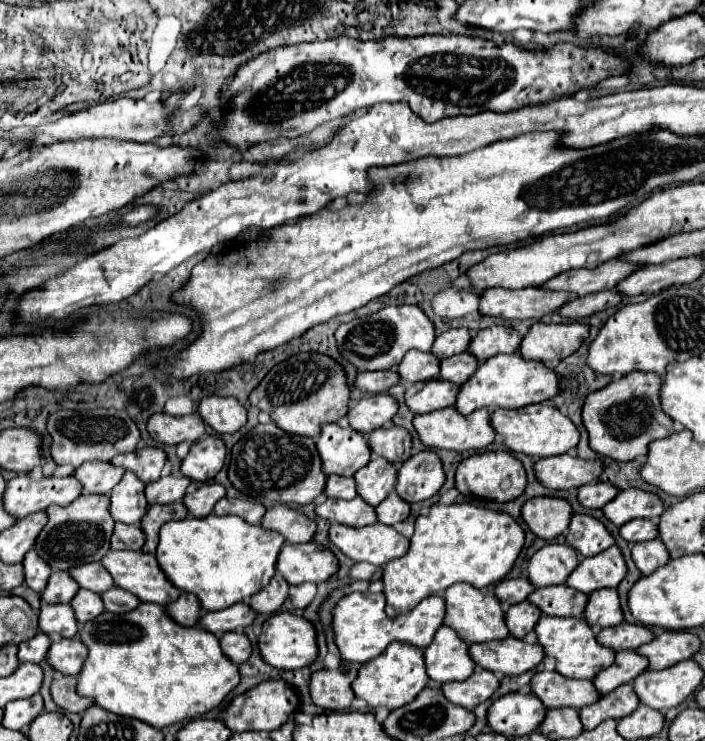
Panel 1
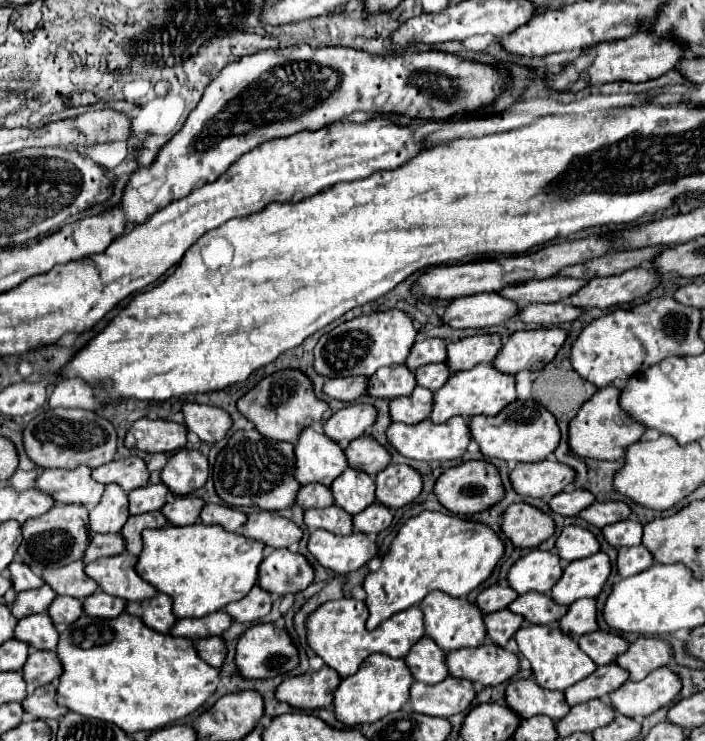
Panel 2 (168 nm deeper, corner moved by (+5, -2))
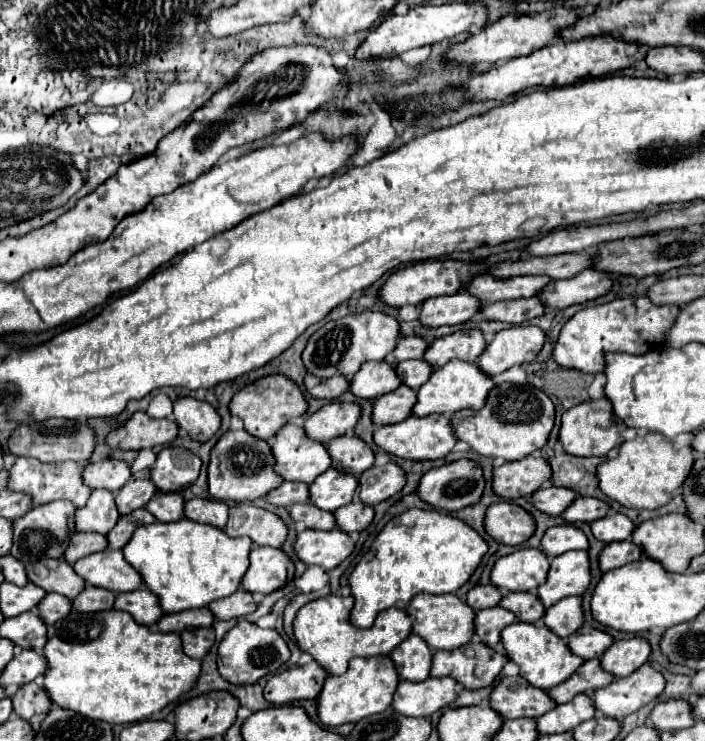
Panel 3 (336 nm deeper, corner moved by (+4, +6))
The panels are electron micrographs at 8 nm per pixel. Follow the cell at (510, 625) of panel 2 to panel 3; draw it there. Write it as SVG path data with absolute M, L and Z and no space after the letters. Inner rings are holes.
M500 606L494 608L486 608L486 610L478 610L476 612L476 634L482 638L482 642L486 642L488 646L496 646L500 642L500 632L512 624L516 620L516 616Z

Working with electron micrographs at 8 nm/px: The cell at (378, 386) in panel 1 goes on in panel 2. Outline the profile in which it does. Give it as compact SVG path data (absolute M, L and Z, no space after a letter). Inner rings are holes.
M349 376L349 378L333 378L327 380L323 392L341 402L355 402L367 394L367 380L365 376Z

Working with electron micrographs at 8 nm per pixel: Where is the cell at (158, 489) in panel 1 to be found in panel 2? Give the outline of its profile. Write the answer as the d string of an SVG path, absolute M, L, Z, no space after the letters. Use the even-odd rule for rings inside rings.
M147 484L143 488L135 488L127 494L129 498L129 514L145 514L153 510L161 510L165 504L165 498L169 494L169 488L165 484Z

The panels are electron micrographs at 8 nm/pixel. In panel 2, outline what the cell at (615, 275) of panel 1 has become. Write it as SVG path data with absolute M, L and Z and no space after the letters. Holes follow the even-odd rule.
M547 278L547 280L531 280L515 286L507 286L497 294L513 300L515 304L533 304L533 302L559 302L567 300L569 294L575 294L585 280L577 278Z

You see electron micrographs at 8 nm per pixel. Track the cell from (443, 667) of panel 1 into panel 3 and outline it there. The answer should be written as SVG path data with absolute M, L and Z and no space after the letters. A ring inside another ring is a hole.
M410 634L396 650L392 650L392 660L400 678L420 682L430 676L432 670L432 650L426 646L424 638Z

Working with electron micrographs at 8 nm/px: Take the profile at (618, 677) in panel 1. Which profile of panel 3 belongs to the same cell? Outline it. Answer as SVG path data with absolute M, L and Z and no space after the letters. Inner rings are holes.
M586 660L580 670L576 670L576 674L560 684L560 686L554 686L548 690L548 694L558 702L558 704L564 704L568 700L572 700L576 694L580 692L592 692L596 688L604 688L608 686L610 682L614 680L614 674L606 672L600 664L600 660Z

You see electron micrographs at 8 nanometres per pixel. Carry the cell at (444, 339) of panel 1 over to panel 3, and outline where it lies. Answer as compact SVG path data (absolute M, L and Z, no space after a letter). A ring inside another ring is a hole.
M408 336L408 338L400 338L398 346L394 352L390 352L384 360L392 366L396 366L398 362L402 362L400 358L412 360L412 358L424 358L424 352L428 348L428 342L420 336Z

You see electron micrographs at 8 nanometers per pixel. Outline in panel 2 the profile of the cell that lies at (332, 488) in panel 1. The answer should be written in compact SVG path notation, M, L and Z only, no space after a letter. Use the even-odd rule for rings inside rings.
M307 484L299 488L299 494L295 496L295 504L301 506L303 510L307 508L327 508L331 506L333 496L327 486L321 484Z

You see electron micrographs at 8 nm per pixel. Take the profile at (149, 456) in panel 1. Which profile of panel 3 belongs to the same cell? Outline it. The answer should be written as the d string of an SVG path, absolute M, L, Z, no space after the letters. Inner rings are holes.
M102 460L102 462L94 462L88 464L84 468L84 482L90 488L106 488L112 492L118 492L132 476L130 464L126 460Z

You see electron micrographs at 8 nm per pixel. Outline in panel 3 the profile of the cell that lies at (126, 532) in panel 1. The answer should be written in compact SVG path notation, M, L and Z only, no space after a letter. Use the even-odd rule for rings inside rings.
M78 532L70 538L70 546L68 550L64 552L64 558L74 564L76 560L88 556L88 554L94 554L94 552L100 552L100 550L106 550L108 548L108 538L104 534L98 534L98 532Z

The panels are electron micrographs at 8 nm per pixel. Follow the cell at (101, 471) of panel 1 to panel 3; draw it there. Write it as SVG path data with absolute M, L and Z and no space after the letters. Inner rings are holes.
M18 458L16 464L10 470L8 488L16 490L16 492L26 492L26 494L30 492L30 496L34 498L34 504L46 504L46 502L52 502L52 500L66 498L66 500L74 502L78 508L82 508L82 506L86 506L86 502L92 494L92 488L84 486L82 470L84 470L84 464L74 462L74 460L44 464L36 458Z

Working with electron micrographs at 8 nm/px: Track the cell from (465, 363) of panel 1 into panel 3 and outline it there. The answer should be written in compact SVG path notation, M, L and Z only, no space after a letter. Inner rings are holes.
M408 360L408 362L400 362L396 366L398 374L402 374L402 380L406 386L418 390L424 382L428 382L428 378L432 376L434 368L426 362L426 360Z

